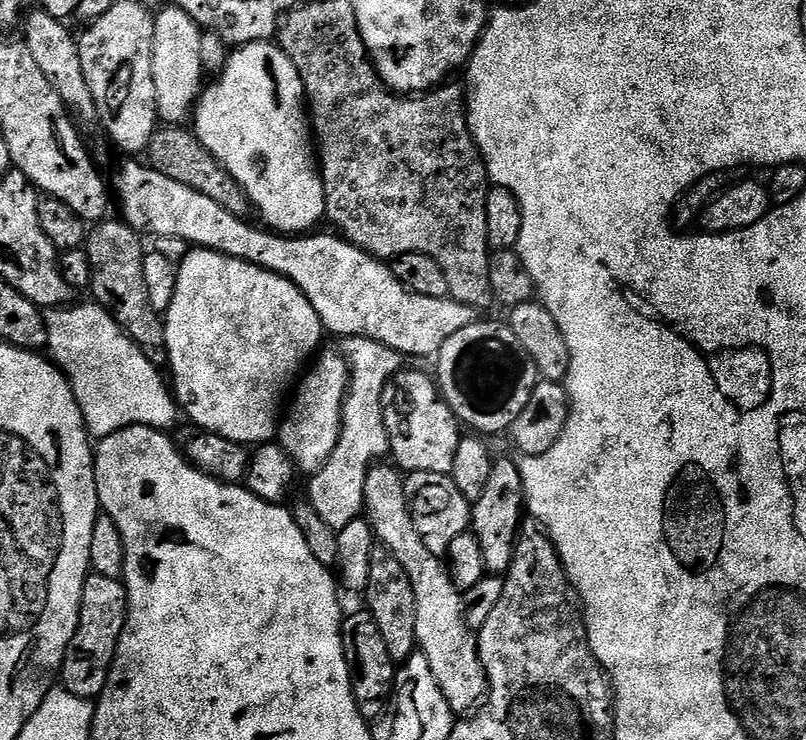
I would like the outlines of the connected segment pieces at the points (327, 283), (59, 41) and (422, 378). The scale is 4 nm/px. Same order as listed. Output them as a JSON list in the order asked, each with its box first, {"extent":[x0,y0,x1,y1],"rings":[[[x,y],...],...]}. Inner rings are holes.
[{"extent":[114,160,478,358],"rings":[[[136,160],[128,161],[126,166],[122,167],[114,180],[114,186],[120,198],[120,208],[122,210],[123,223],[135,230],[138,234],[145,234],[149,232],[152,236],[165,236],[168,240],[185,240],[188,246],[195,246],[198,248],[208,248],[212,252],[220,252],[224,256],[229,256],[235,260],[245,260],[248,264],[253,264],[259,268],[265,268],[268,272],[277,272],[280,276],[284,276],[294,286],[298,286],[298,290],[302,290],[302,294],[310,302],[310,306],[314,306],[314,310],[318,314],[318,318],[323,322],[325,329],[329,333],[332,332],[336,338],[364,336],[366,339],[374,339],[379,343],[393,348],[394,351],[400,353],[405,358],[411,356],[428,356],[428,358],[435,357],[436,353],[440,351],[440,347],[446,342],[446,338],[454,338],[454,334],[458,330],[466,330],[466,326],[477,323],[478,312],[477,309],[470,308],[468,305],[460,305],[459,302],[449,299],[448,296],[442,298],[426,298],[422,294],[414,294],[408,289],[402,287],[398,282],[398,278],[394,275],[391,267],[385,261],[371,256],[368,252],[364,252],[360,248],[355,248],[353,244],[349,244],[347,240],[341,238],[339,235],[331,234],[332,236],[316,236],[317,234],[277,234],[271,230],[265,230],[263,227],[255,228],[252,224],[247,224],[247,219],[235,216],[228,213],[218,202],[213,198],[208,198],[204,194],[191,189],[190,186],[184,186],[181,182],[174,182],[171,178],[166,178],[165,175],[158,173],[148,164],[142,165],[136,163]]]},{"extent":[23,10,96,117],"rings":[[[37,10],[32,17],[25,19],[23,43],[28,45],[34,62],[38,62],[38,70],[50,82],[50,86],[60,95],[60,100],[73,117],[95,117],[96,110],[94,100],[91,98],[90,88],[83,77],[82,62],[79,60],[79,46],[77,37],[68,33],[68,24],[62,20],[55,20],[51,14],[43,10]]]},{"extent":[384,371,462,476],"rings":[[[408,371],[397,372],[384,388],[384,426],[388,432],[388,447],[391,459],[397,469],[408,474],[429,472],[430,474],[447,476],[452,471],[454,456],[462,439],[461,425],[458,423],[455,414],[450,410],[448,403],[444,401],[444,397],[440,395],[440,389],[435,379],[429,373],[427,376],[424,372]]]}]

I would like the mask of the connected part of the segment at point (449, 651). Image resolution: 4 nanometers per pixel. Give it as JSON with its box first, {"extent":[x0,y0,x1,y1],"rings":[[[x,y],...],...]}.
{"extent":[363,463,488,714],"rings":[[[377,463],[368,472],[363,511],[372,525],[375,539],[384,543],[383,551],[394,557],[402,570],[406,570],[406,578],[410,578],[416,603],[416,643],[419,651],[429,663],[453,713],[468,714],[485,699],[488,680],[484,677],[480,652],[476,649],[476,636],[468,626],[465,601],[462,593],[452,585],[445,561],[426,550],[414,526],[404,493],[405,477],[391,463],[386,463]]]}

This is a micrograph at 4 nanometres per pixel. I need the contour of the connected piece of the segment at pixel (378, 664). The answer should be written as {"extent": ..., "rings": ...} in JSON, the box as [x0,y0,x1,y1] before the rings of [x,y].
{"extent":[340,610,397,722],"rings":[[[360,610],[353,616],[345,615],[340,626],[340,637],[344,647],[344,657],[352,679],[354,702],[358,706],[358,714],[369,722],[376,722],[387,711],[389,700],[396,683],[397,665],[386,650],[386,642],[382,642],[382,634],[378,634],[378,626],[372,621],[367,611]]]}

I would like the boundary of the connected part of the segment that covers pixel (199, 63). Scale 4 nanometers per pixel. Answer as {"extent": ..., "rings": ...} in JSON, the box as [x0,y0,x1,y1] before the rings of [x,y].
{"extent":[152,4,204,126],"rings":[[[171,4],[154,16],[152,53],[152,93],[156,96],[156,115],[165,125],[180,126],[193,115],[204,80],[202,30],[184,10]]]}

